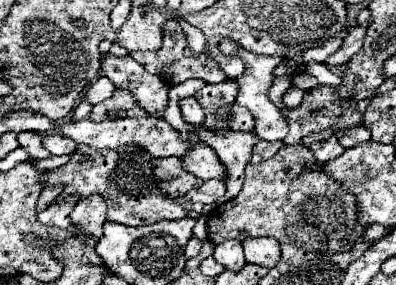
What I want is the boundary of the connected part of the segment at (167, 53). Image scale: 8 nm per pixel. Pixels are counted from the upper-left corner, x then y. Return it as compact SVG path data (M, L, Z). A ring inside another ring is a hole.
M175 20L165 22L165 26L163 26L163 46L157 52L129 52L129 56L151 74L165 80L169 86L181 84L191 78L203 79L205 82L221 82L225 78L223 72L219 70L219 66L211 58L207 58L205 52L201 56L195 56L189 50L187 38L185 38L179 22L175 22Z

